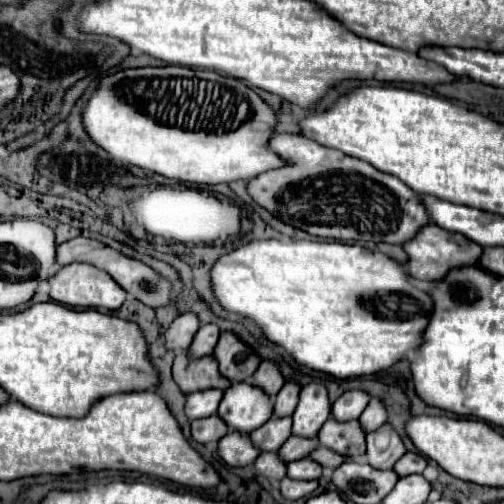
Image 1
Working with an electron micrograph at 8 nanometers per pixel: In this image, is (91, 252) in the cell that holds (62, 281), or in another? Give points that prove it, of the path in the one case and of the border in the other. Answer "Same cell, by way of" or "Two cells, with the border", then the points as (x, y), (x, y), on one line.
Two cells, with the border (56, 269), (75, 262), (94, 266), (96, 269), (101, 269), (108, 273), (129, 295)

